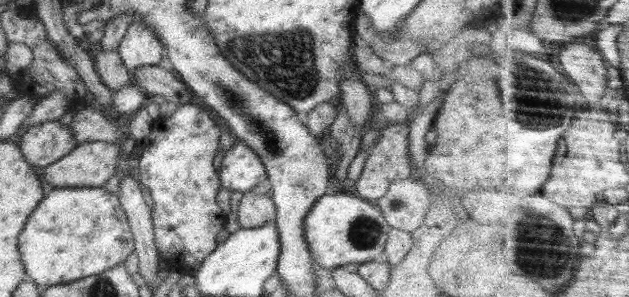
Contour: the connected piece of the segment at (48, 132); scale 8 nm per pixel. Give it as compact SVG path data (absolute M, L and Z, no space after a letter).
M51 120L28 127L19 147L27 163L41 170L67 155L77 144L69 126Z

